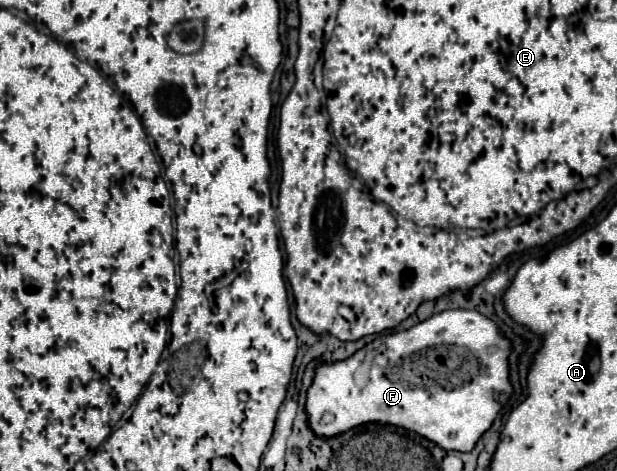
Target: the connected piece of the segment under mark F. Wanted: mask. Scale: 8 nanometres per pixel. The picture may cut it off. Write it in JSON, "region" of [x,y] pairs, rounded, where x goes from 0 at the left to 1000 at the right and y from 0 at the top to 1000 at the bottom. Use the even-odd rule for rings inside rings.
{"region":[[[726,656],[707,665],[658,703],[629,707],[606,720],[558,766],[522,766],[509,783],[509,805],[496,834],[499,907],[512,928],[535,932],[571,907],[580,907],[583,898],[619,898],[687,924],[694,936],[723,958],[762,958],[778,924],[797,902],[814,864],[801,834],[830,830],[823,809],[823,749],[827,724],[817,720],[807,694],[775,660]],[[593,771],[596,783],[583,813],[580,783],[590,783]]]}

